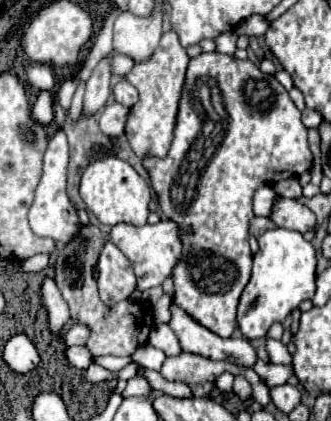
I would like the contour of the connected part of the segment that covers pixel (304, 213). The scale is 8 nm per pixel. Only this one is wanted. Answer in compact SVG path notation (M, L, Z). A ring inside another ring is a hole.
M277 195L273 201L273 209L269 215L271 221L289 221L289 229L305 233L315 225L315 215L295 199L287 199Z

